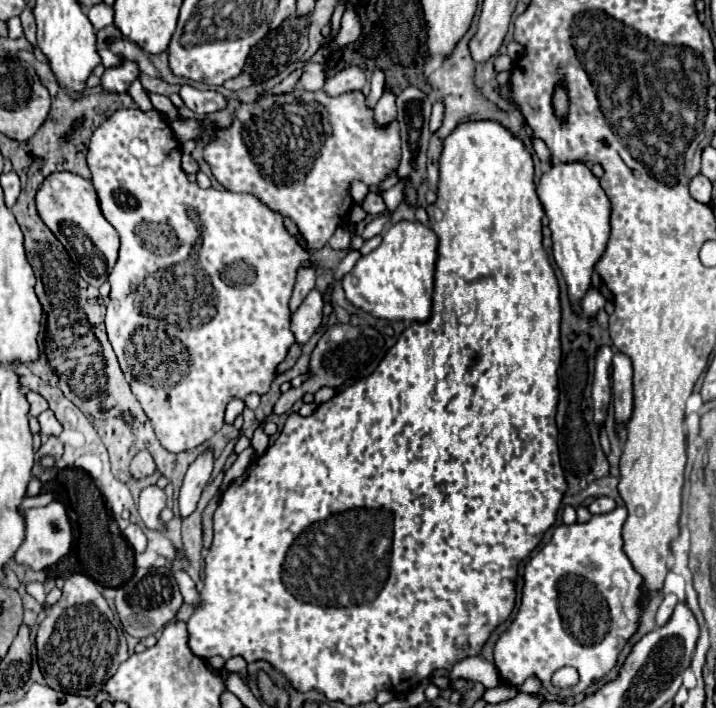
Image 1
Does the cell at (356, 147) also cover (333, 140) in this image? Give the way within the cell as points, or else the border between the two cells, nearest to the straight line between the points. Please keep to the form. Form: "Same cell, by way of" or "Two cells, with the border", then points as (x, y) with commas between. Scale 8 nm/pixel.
Same cell, by way of (343, 147)

